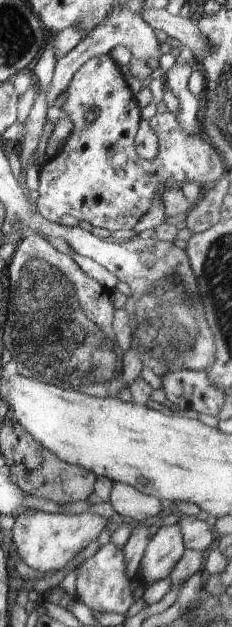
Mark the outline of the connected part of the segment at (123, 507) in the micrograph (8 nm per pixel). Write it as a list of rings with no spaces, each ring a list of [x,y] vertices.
[[[113,482],[109,502],[115,513],[135,521],[146,520],[162,511],[162,503],[156,496],[140,493],[120,482]]]

